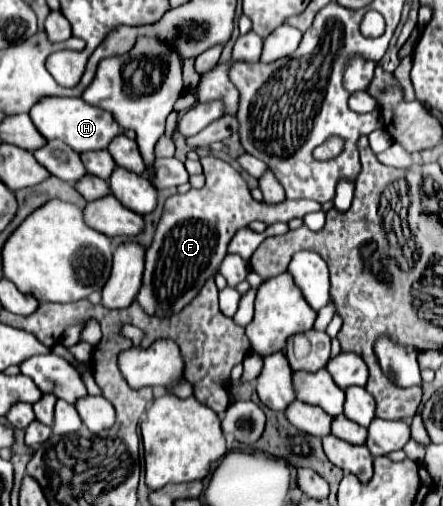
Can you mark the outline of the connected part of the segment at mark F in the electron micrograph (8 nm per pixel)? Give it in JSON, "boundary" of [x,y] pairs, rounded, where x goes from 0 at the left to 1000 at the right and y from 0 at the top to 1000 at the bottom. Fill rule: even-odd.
{"boundary":[[[481,308],[454,312],[454,324],[463,368],[372,395],[368,427],[332,490],[314,601],[341,625],[372,628],[409,617],[449,581],[463,553],[490,542],[512,502],[512,482],[540,451],[558,451],[571,435],[603,445],[652,441],[657,431],[684,431],[698,419],[727,413],[725,403],[707,395],[639,395],[634,403],[580,399],[567,391],[549,348],[521,324]]]}

